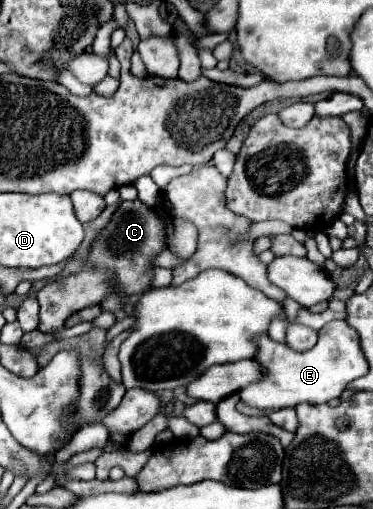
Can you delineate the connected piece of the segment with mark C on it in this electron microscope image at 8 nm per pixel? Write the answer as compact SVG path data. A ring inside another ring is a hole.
M121 201L119 209L115 211L111 223L105 227L101 237L93 243L89 253L89 269L69 275L63 279L57 279L43 287L37 293L37 301L41 305L39 313L39 331L53 333L63 329L63 323L69 315L77 313L79 309L99 305L105 299L105 293L109 291L109 283L117 285L119 291L125 295L143 293L151 287L151 261L153 257L163 249L165 245L165 233L161 231L159 219L151 207L135 201ZM85 305L85 307L79 307Z

